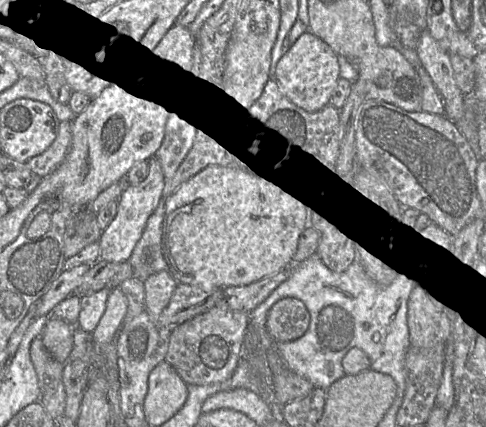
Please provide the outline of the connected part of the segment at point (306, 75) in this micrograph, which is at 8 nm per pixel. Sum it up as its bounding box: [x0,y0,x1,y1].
[273,31,340,112]

